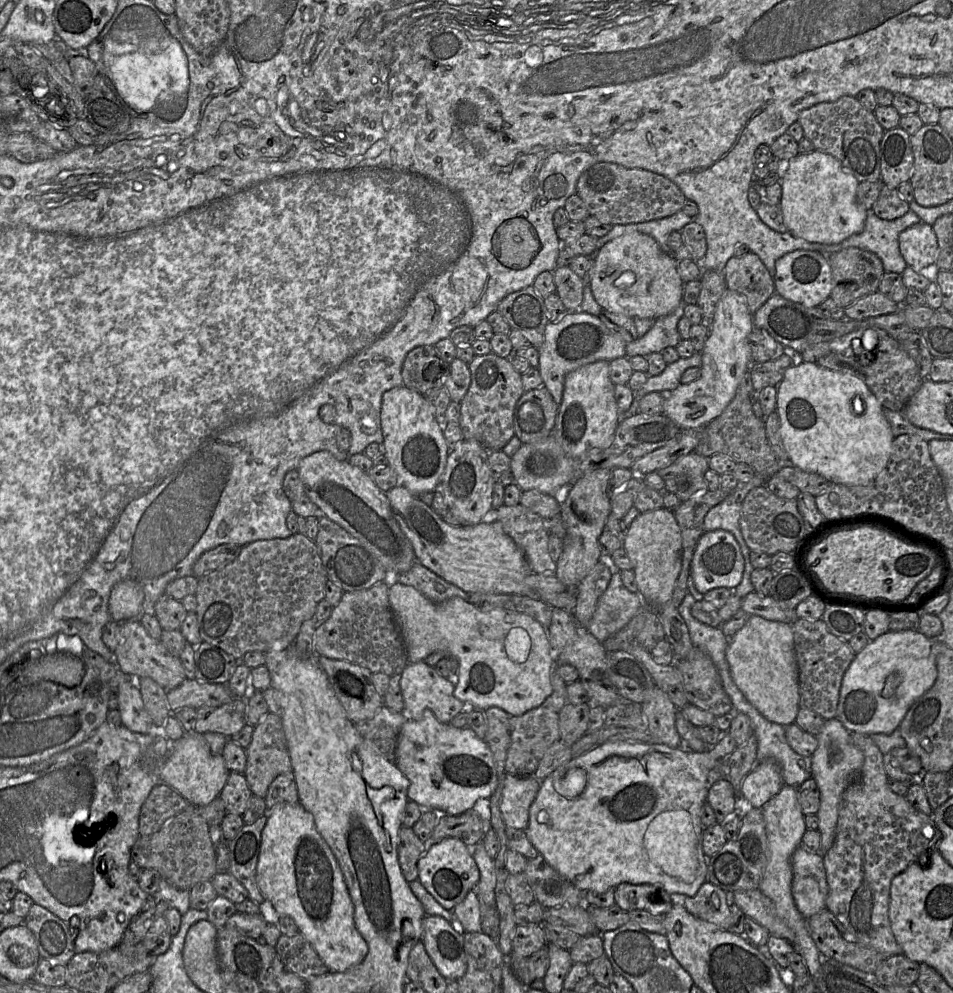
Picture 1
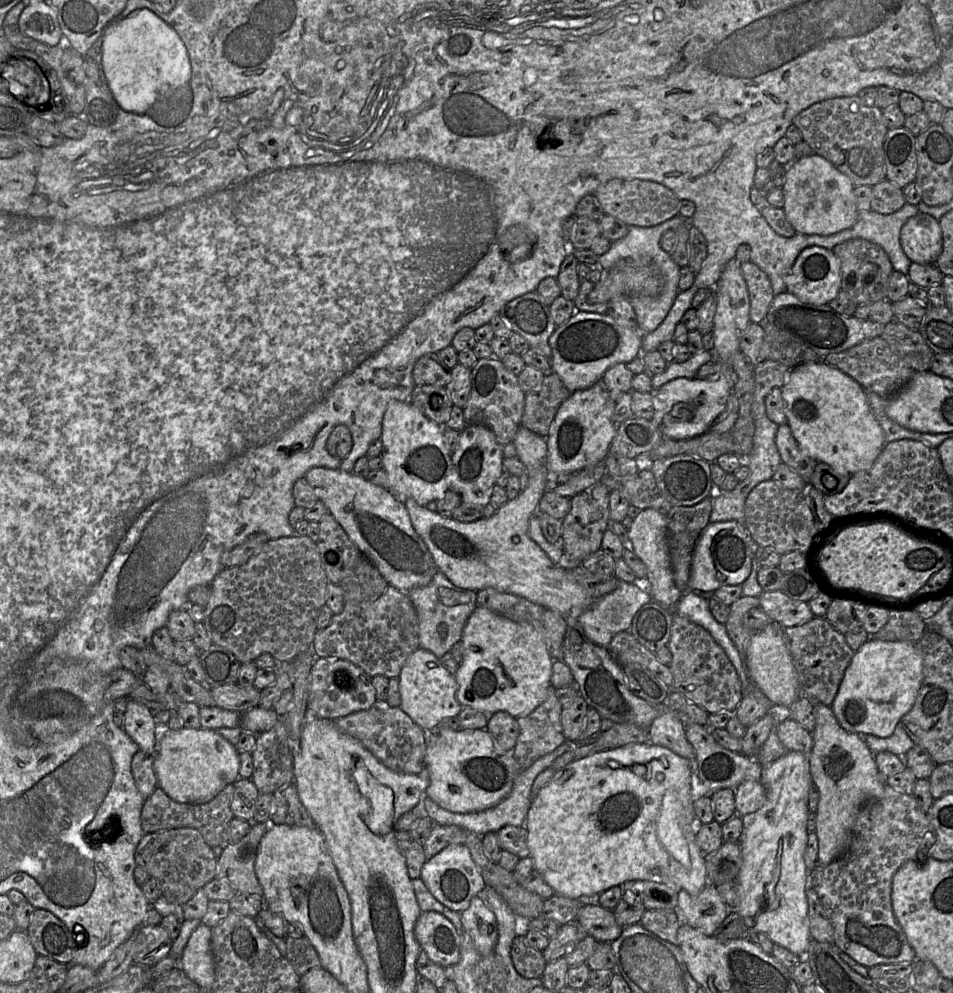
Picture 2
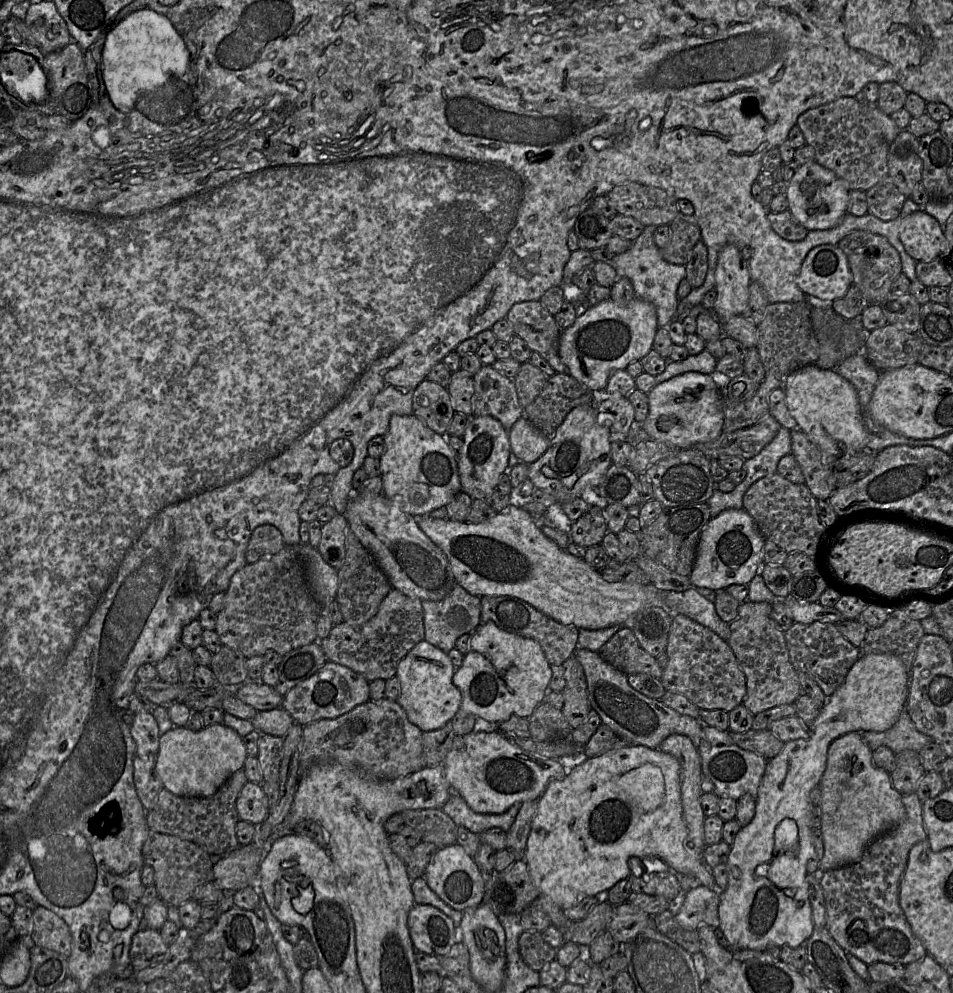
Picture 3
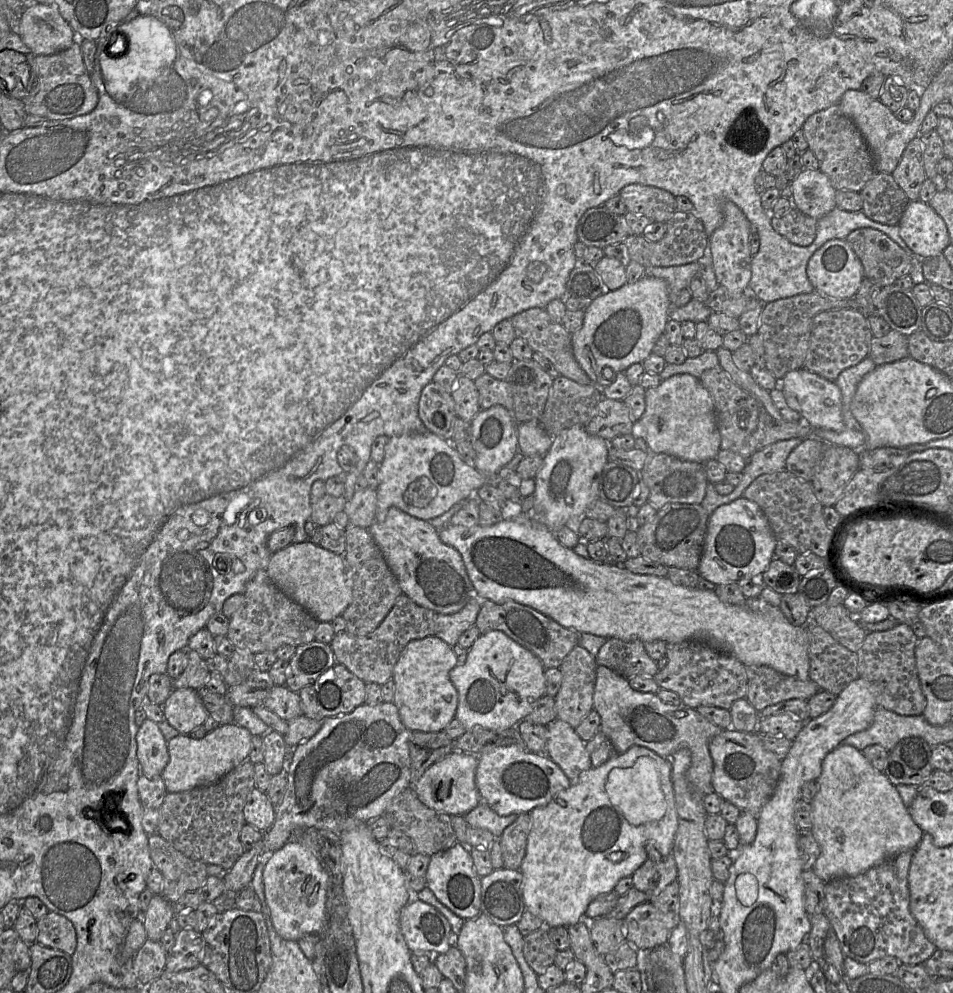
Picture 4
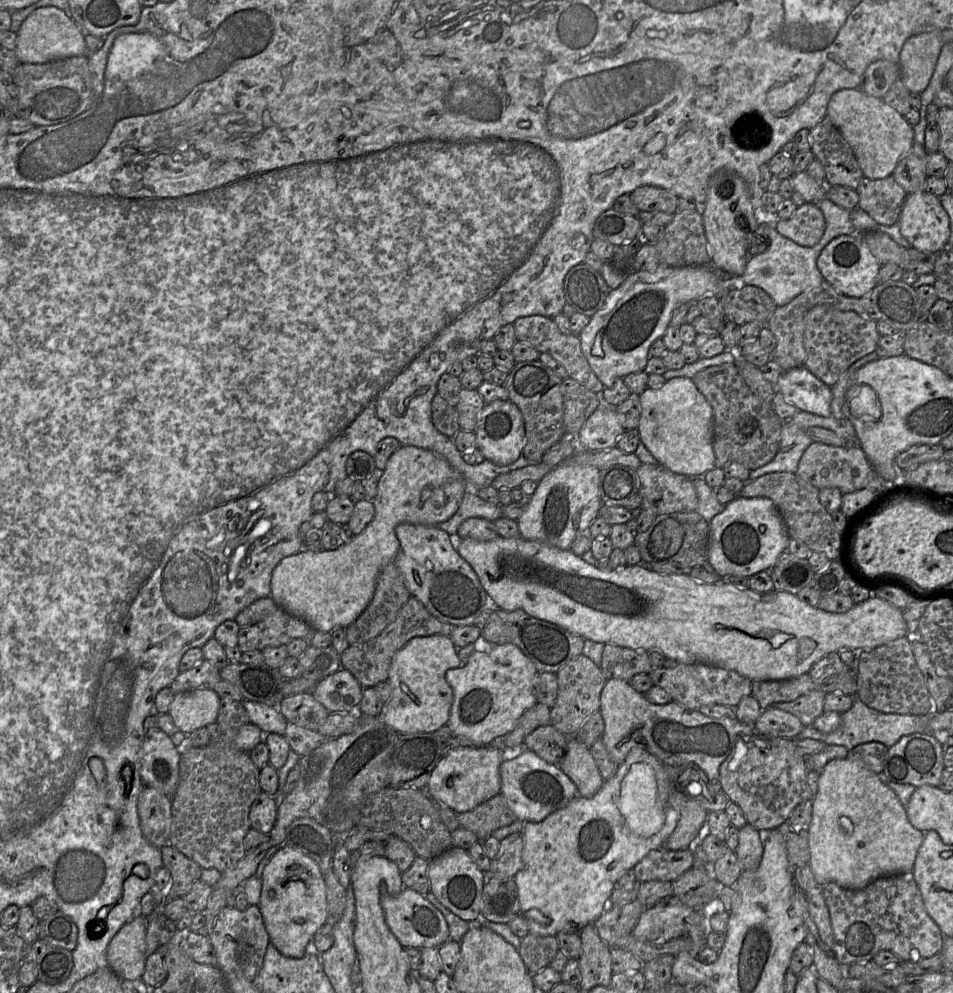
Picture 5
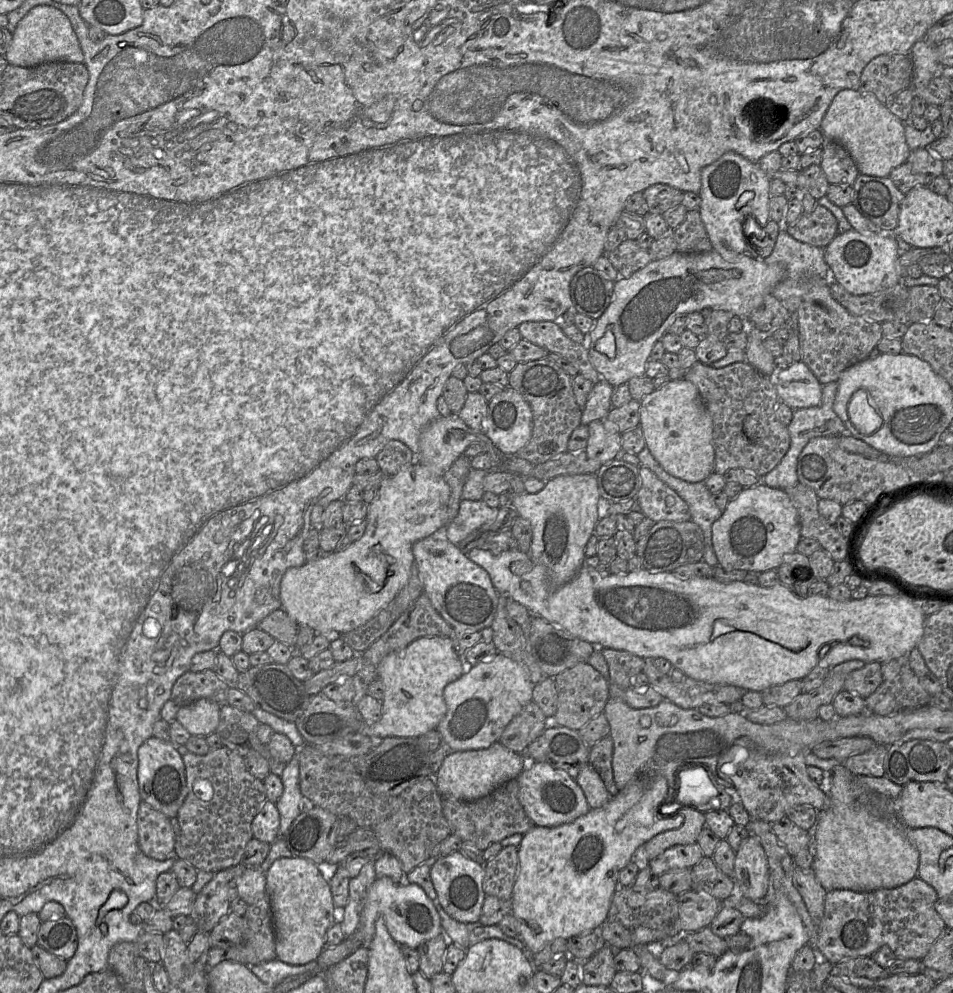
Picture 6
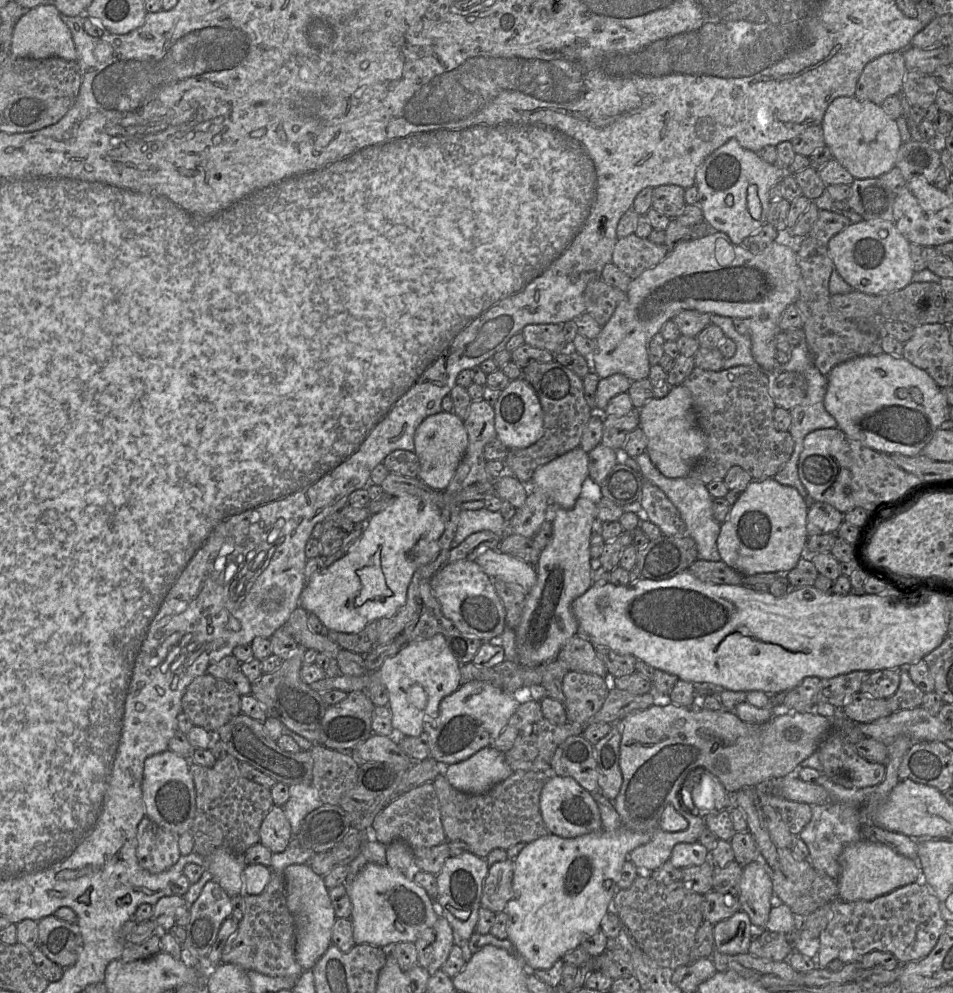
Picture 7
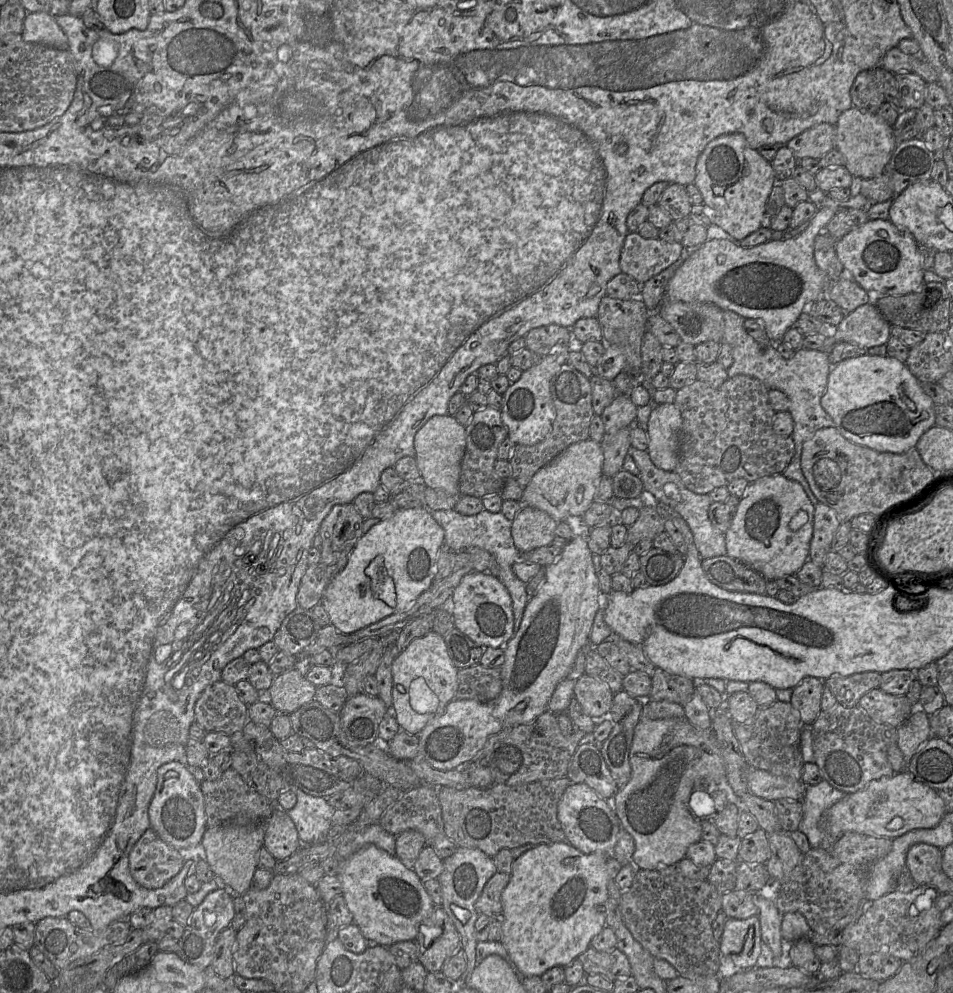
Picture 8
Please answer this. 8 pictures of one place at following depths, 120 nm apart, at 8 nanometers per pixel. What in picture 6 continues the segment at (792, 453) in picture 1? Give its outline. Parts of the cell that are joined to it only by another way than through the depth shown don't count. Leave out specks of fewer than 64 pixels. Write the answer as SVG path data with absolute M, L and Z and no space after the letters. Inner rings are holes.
M802 361L789 365L773 376L780 402L793 410L816 407L822 401L822 385Z

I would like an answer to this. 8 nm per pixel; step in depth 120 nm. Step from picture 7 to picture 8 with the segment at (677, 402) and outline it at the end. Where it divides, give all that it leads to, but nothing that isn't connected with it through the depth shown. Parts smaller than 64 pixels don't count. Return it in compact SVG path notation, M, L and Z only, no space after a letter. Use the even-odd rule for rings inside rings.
M674 403L658 404L647 422L647 452L653 464L664 471L675 471L679 456L682 417Z

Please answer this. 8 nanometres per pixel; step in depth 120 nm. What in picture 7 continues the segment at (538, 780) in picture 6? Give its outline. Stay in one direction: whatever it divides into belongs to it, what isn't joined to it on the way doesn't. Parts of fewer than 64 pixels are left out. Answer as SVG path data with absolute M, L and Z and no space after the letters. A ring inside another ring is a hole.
M551 775L540 794L540 812L551 834L562 838L574 838L602 830L598 806L592 795L573 778Z

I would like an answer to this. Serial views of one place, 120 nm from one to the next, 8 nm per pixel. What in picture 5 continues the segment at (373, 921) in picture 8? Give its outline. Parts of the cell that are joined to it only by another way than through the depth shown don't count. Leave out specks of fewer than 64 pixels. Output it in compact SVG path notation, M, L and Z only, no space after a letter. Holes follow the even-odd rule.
M382 884L381 907L388 928L403 948L439 948L449 940L448 925L442 913L425 896L412 889L404 888L398 895L390 896Z

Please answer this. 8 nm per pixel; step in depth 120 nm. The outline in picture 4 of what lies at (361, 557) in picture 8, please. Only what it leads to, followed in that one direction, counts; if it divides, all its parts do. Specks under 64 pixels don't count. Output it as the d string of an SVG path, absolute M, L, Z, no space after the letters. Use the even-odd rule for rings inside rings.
M426 432L423 434L403 434L390 437L385 446L384 460L380 464L379 485L377 491L377 508L375 521L383 523L390 507L397 507L405 513L421 520L430 521L446 511L455 504L471 498L478 498L477 490L485 484L497 486L506 478L515 478L516 471L503 467L494 476L485 476L472 464L466 463L454 446L437 435ZM311 542L291 543L273 553L267 568L270 580L319 622L332 622L352 601L352 579L342 555Z

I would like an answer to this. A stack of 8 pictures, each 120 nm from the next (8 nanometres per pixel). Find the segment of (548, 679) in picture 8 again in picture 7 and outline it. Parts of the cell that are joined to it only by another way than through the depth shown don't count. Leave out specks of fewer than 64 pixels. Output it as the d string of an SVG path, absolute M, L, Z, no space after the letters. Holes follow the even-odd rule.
M579 497L572 509L558 508L552 521L552 537L535 565L537 579L527 593L520 624L516 629L518 662L537 666L557 658L564 645L578 632L572 602L592 585L590 541L597 504Z

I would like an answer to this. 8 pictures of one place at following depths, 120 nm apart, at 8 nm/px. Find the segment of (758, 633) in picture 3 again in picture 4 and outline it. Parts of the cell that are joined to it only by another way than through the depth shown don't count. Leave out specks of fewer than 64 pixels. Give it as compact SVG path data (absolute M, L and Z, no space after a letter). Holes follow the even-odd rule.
M746 665L745 671L748 683L745 698L757 712L782 701L808 700L821 690L812 680L802 681L769 666Z

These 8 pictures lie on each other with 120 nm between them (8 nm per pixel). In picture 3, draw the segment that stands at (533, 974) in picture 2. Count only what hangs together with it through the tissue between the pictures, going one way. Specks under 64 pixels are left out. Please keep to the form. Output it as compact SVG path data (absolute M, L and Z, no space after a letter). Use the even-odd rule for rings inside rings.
M523 931L518 945L523 961L537 972L541 972L556 957L557 949L546 943L539 932Z

